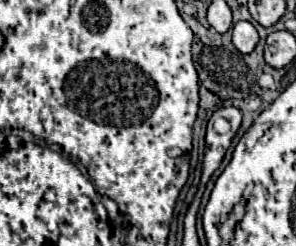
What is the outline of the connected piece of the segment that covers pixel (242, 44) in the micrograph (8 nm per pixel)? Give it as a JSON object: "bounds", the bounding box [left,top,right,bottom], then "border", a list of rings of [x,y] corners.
{"bounds":[232,20,258,54],"border":[[[242,20],[242,22],[236,22],[234,24],[234,30],[232,30],[232,44],[242,52],[242,54],[250,54],[256,44],[258,44],[258,32],[256,28]]]}

